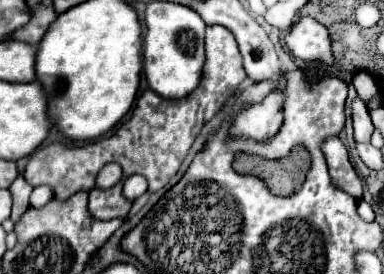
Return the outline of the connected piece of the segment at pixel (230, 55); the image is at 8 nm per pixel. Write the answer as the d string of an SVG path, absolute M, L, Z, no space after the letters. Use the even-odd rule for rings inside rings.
M219 24L207 26L205 46L207 46L207 62L205 62L201 84L187 98L165 100L157 96L153 90L145 90L137 98L131 120L123 122L111 136L99 138L95 142L85 142L81 146L65 146L61 142L53 142L49 146L35 150L25 166L25 174L23 174L25 180L31 186L41 186L41 184L51 186L57 200L67 200L79 190L89 192L89 212L97 220L127 218L131 202L123 198L121 182L109 190L97 190L95 178L99 170L107 162L117 162L123 168L123 178L129 178L131 174L141 174L149 182L149 192L161 190L181 168L185 156L189 154L205 122L209 122L219 114L225 102L235 94L237 86L247 78L237 42L225 26Z

